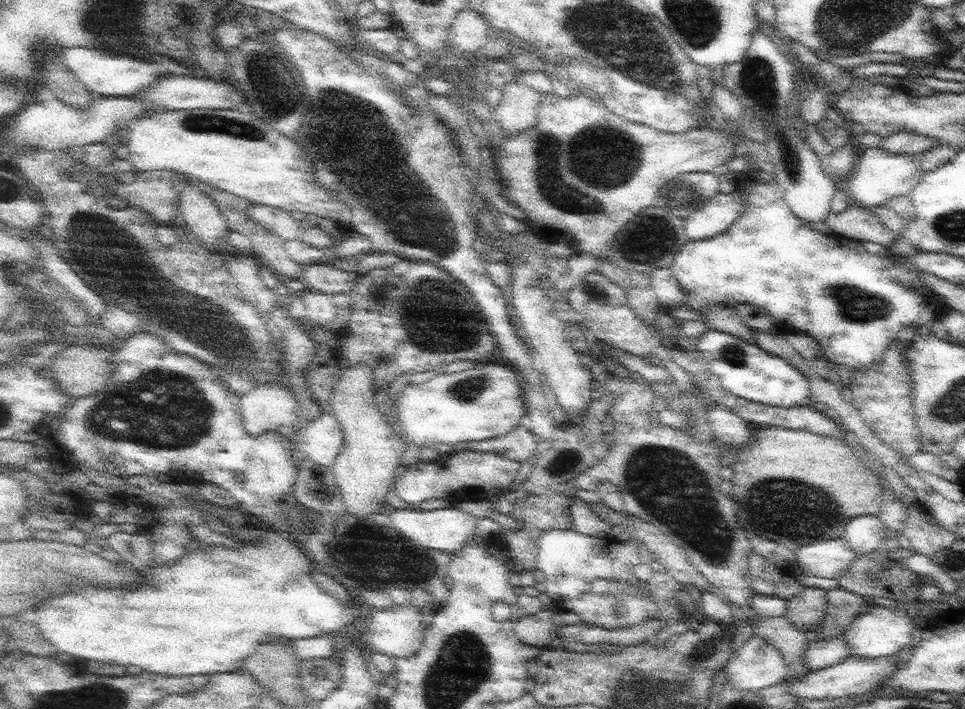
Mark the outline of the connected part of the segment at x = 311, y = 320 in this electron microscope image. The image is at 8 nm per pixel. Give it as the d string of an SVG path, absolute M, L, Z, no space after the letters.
M306 289L301 293L305 304L306 328L315 324L319 327L330 324L337 313L333 295L316 290Z

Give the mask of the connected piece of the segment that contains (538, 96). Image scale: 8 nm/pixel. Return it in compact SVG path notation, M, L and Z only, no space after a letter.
M512 79L504 87L503 98L495 108L502 132L507 136L521 133L537 122L540 102L545 94L524 81Z

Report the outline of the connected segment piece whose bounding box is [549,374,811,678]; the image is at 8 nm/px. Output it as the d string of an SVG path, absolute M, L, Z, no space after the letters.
M610 374L607 377L607 388L603 391L615 394L617 401L609 410L609 418L613 422L615 439L610 444L606 456L596 465L582 472L573 481L558 486L549 486L560 490L564 495L576 495L578 490L593 490L606 483L613 483L617 490L622 494L626 511L634 517L638 517L646 522L654 523L670 540L678 543L689 556L692 566L704 575L705 578L714 586L717 592L724 592L726 599L737 604L742 612L749 618L749 624L753 628L754 635L762 636L770 644L781 650L785 663L787 664L788 676L791 678L802 678L811 670L803 661L809 640L805 633L796 630L785 616L761 618L753 612L751 608L751 598L755 592L752 589L752 582L749 576L749 556L753 551L750 542L750 532L746 532L736 520L736 504L729 494L724 494L720 489L722 478L720 470L722 455L720 448L724 448L718 440L710 443L698 443L694 437L682 429L662 426L658 419L658 412L652 411L652 406L658 398L655 397L649 383L637 383L632 378L620 378Z

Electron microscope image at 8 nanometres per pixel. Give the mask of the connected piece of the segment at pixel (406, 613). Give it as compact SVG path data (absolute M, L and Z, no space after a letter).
M413 602L409 605L395 604L388 610L373 609L363 625L364 639L373 651L394 658L410 658L422 646L425 637L425 626L422 624L421 609Z

